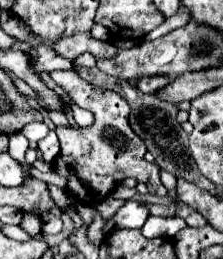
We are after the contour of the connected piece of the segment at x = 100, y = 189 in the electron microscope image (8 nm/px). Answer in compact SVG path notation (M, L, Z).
M54 70L52 78L72 96L72 100L90 110L96 116L96 124L90 128L56 128L56 134L60 138L60 156L56 158L56 172L70 178L74 184L76 180L80 182L80 186L72 186L74 196L80 202L88 202L88 204L96 204L102 198L106 198L118 182L122 182L124 178L132 176L138 178L140 182L144 182L150 190L150 194L154 196L166 196L168 190L164 188L164 184L160 182L160 168L156 164L150 164L144 160L144 152L146 152L146 144L134 134L134 130L128 124L128 102L114 92L108 90L94 90L94 86L90 86L86 80L82 80L74 70Z

